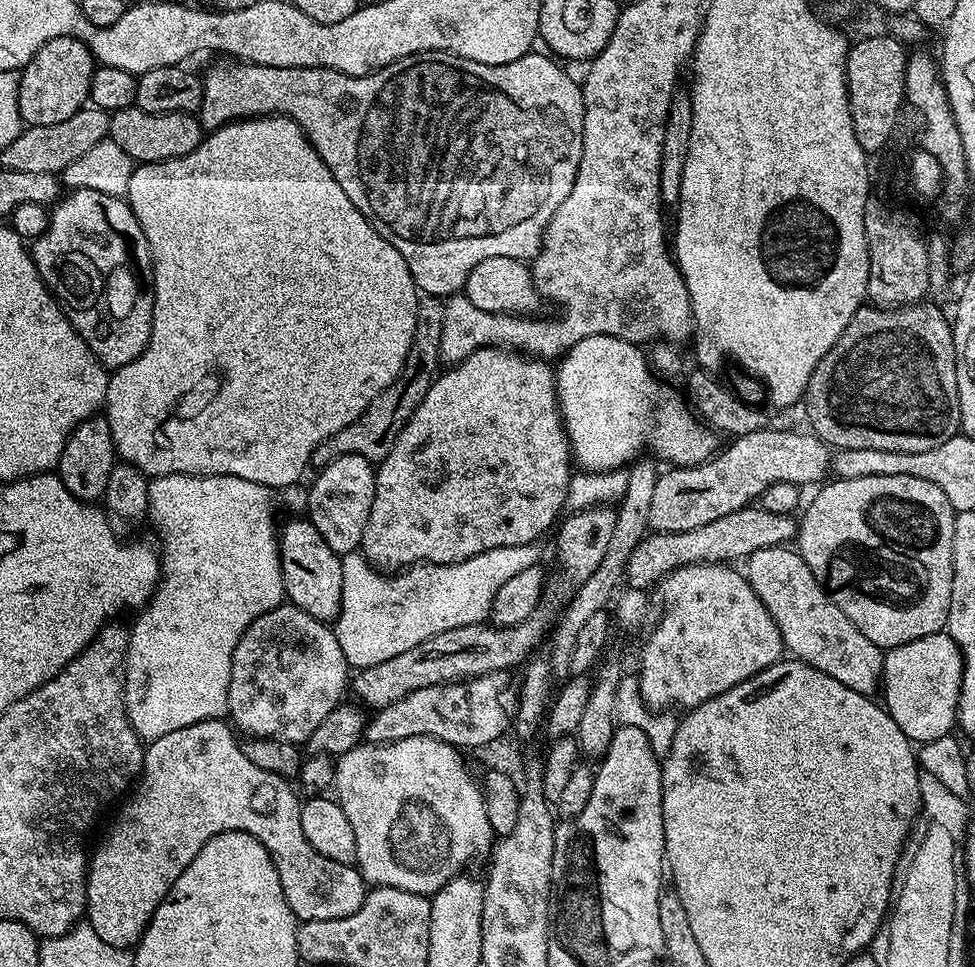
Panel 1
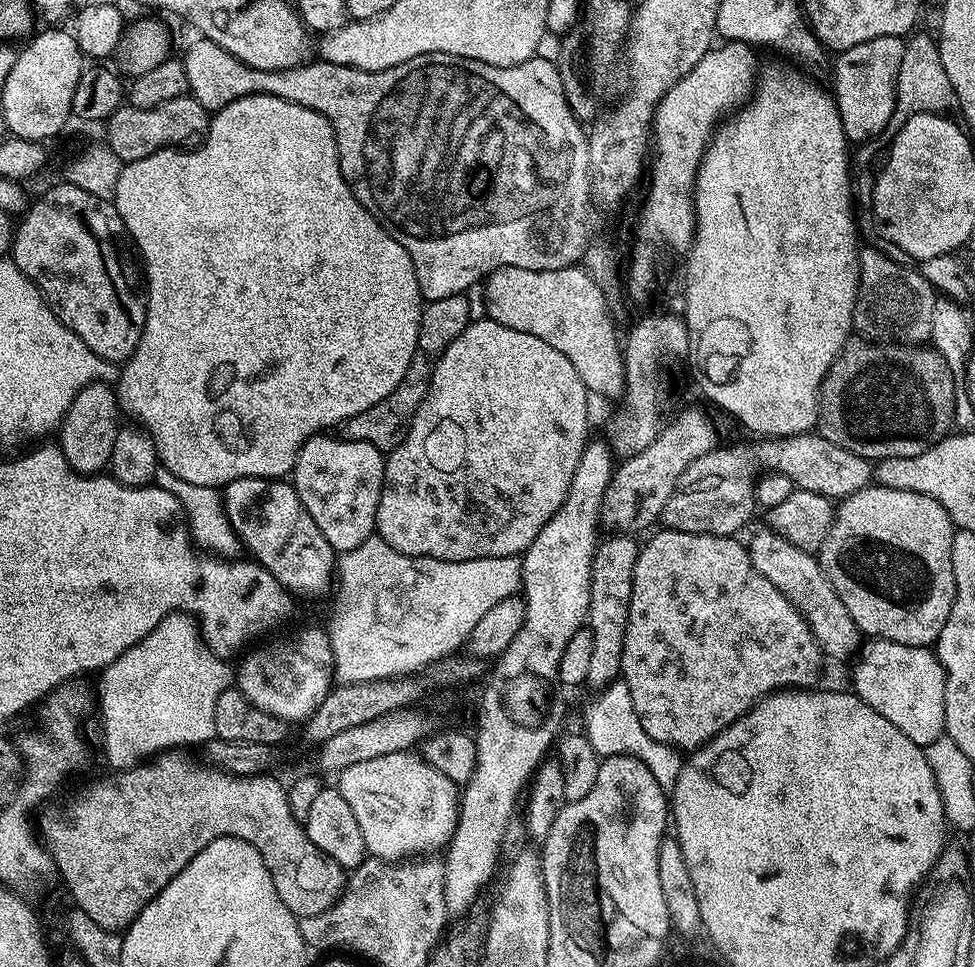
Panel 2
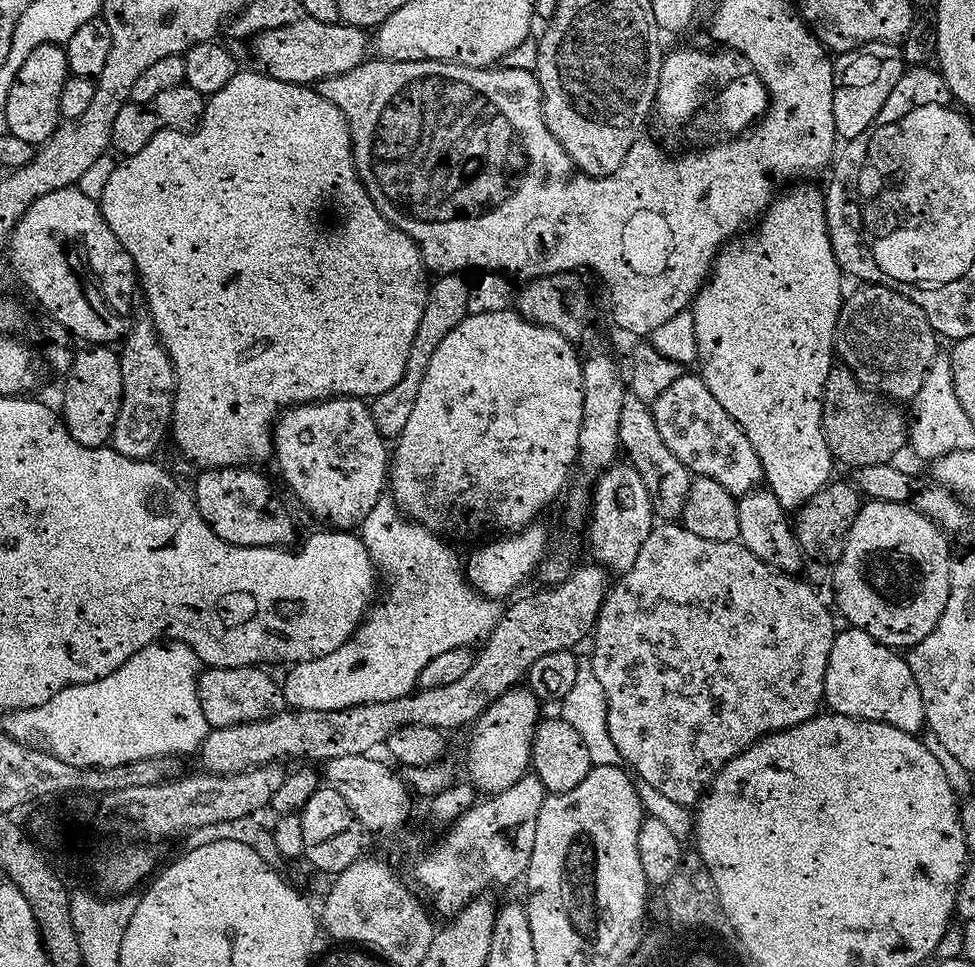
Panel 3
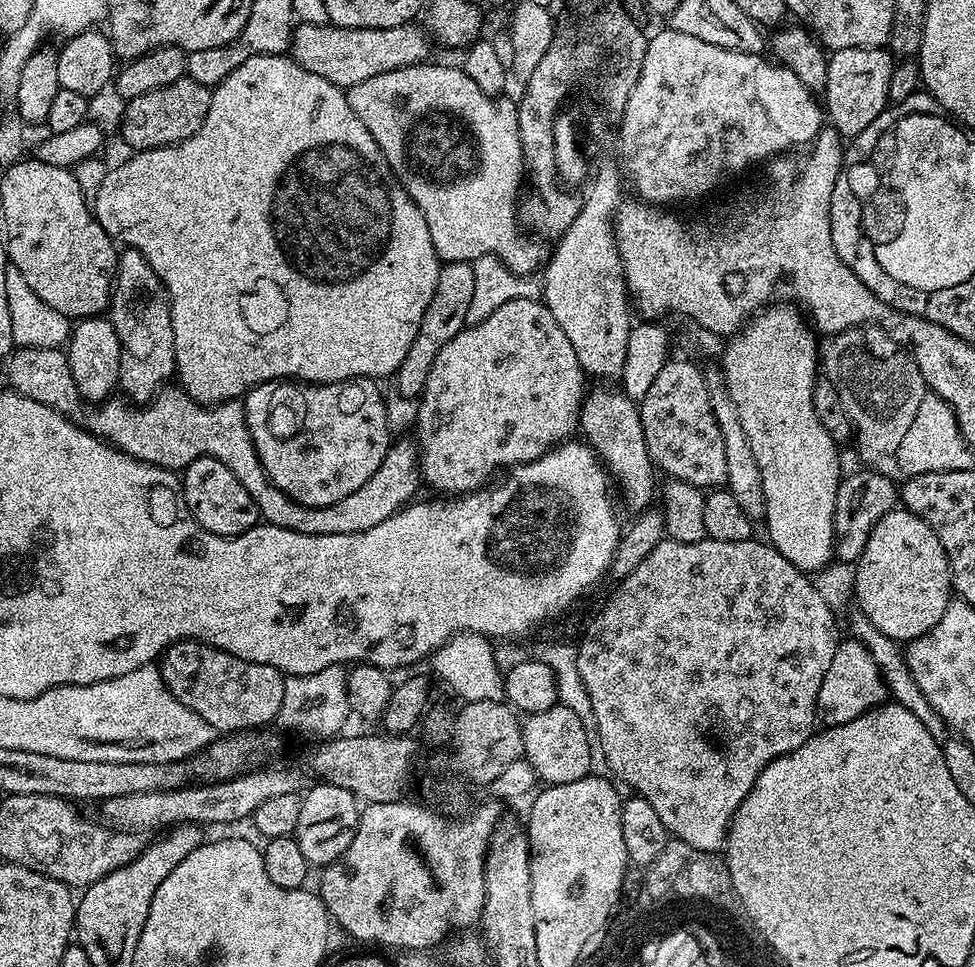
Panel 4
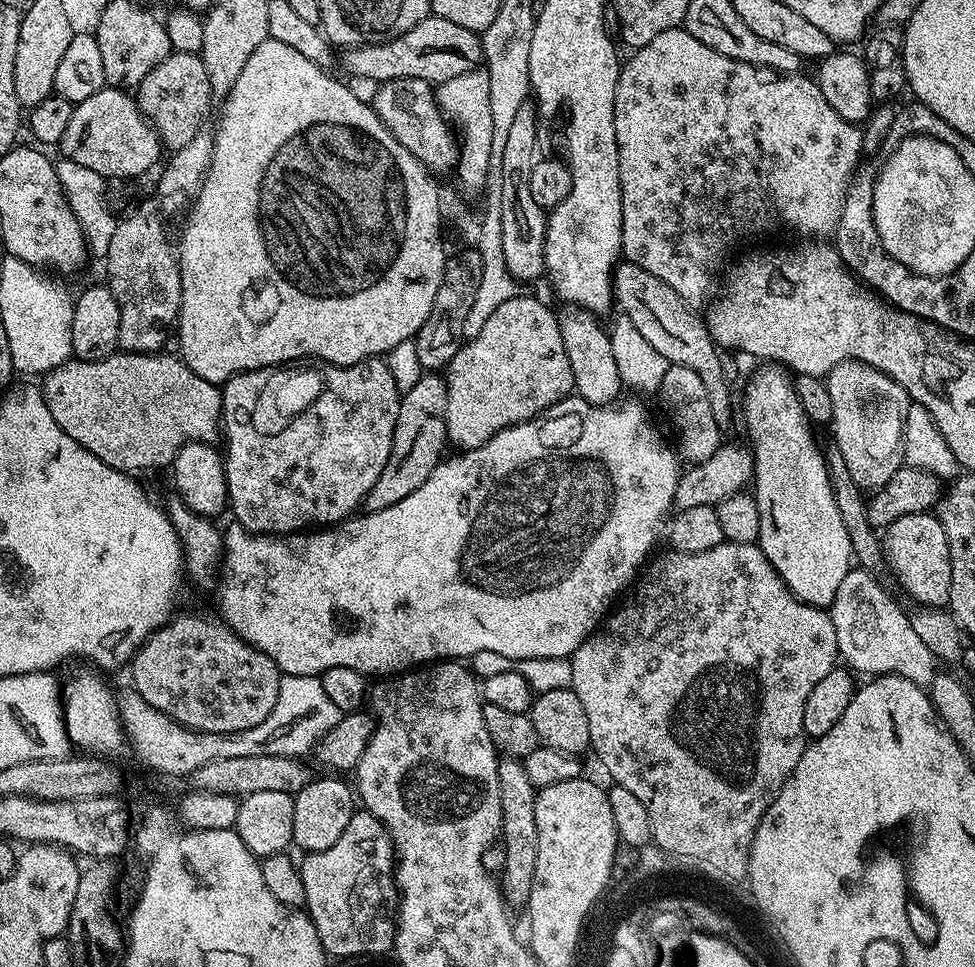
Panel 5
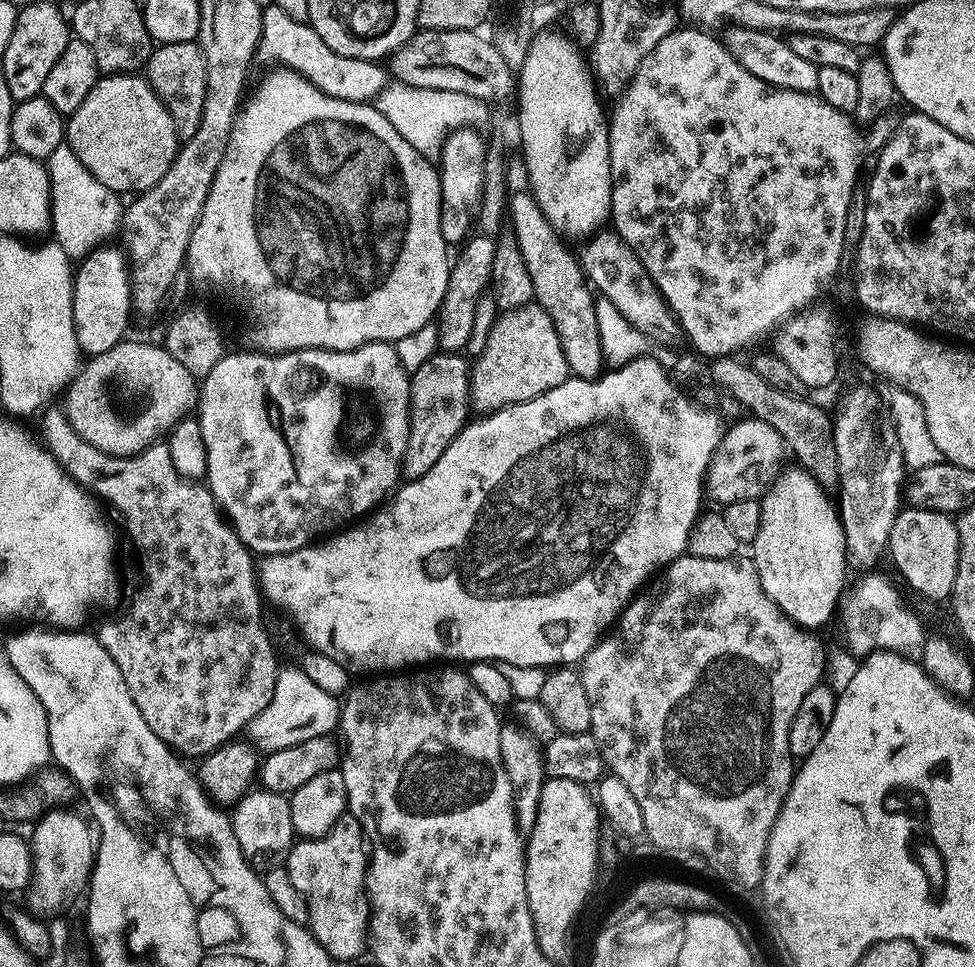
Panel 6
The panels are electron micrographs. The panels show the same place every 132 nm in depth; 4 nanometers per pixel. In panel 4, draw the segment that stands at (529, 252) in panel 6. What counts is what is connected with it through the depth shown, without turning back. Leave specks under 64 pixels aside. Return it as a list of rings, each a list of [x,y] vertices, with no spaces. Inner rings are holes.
[[[596,386],[596,389],[589,391],[584,397],[584,403],[580,406],[579,431],[584,431],[583,439],[589,448],[600,458],[609,477],[613,481],[620,483],[620,496],[624,499],[624,504],[628,508],[633,508],[633,513],[639,514],[653,503],[652,487],[656,480],[652,477],[654,473],[654,462],[648,453],[646,438],[642,434],[642,422],[640,421],[640,410],[637,401],[630,399],[623,390],[617,390],[612,386]]]

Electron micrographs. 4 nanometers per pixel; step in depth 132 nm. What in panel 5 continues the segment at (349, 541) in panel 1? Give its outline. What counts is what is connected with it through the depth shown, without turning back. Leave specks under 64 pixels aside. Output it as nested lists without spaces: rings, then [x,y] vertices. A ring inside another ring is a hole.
[[[373,358],[363,360],[357,364],[324,364],[322,366],[322,386],[314,394],[314,398],[300,408],[298,412],[290,414],[284,422],[284,426],[276,432],[258,432],[258,434],[274,434],[276,442],[280,444],[280,450],[272,450],[270,454],[264,450],[264,440],[254,432],[252,428],[252,408],[256,408],[256,394],[262,392],[262,376],[264,368],[250,370],[249,372],[237,372],[225,380],[222,385],[220,397],[222,398],[222,459],[224,462],[224,473],[226,474],[226,486],[228,487],[228,508],[230,512],[236,515],[235,523],[239,527],[245,528],[247,532],[253,534],[291,534],[301,530],[311,529],[313,526],[335,526],[351,517],[363,505],[366,494],[370,494],[370,486],[378,482],[378,474],[382,474],[382,466],[386,466],[386,458],[390,458],[390,446],[394,442],[394,426],[398,418],[398,406],[400,405],[400,392],[395,385],[394,377],[387,368],[387,362],[384,358]]]

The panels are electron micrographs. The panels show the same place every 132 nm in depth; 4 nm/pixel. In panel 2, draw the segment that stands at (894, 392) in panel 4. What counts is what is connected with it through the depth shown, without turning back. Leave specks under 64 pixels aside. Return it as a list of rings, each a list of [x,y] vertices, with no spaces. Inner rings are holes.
[[[861,247],[860,285],[852,311],[852,327],[876,340],[897,340],[904,346],[920,346],[931,334],[931,322],[938,292],[930,280],[915,267],[899,268],[888,256],[872,248]]]

